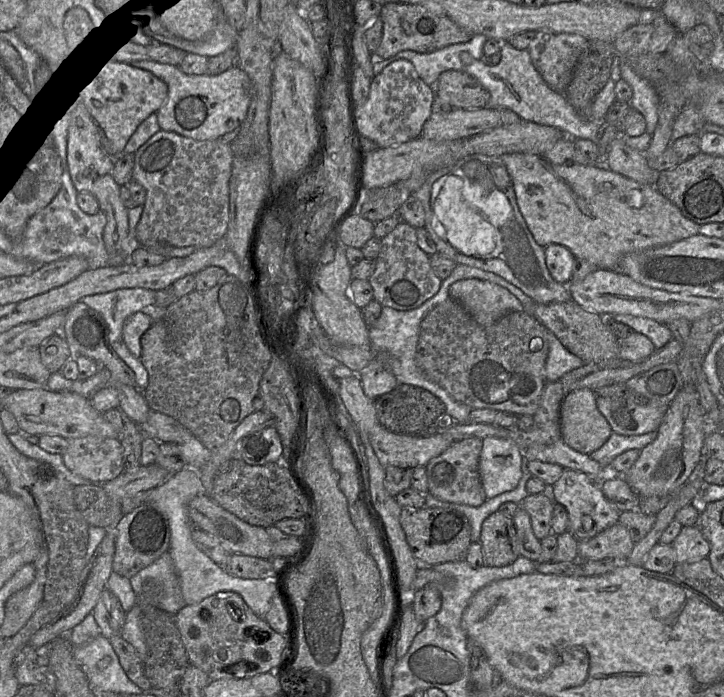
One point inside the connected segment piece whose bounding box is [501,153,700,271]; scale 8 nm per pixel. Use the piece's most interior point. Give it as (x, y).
(598, 215)

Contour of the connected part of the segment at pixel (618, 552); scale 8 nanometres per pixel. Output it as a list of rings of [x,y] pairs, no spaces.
[[[618,522],[588,540],[578,541],[578,559],[627,559],[634,544],[627,528]]]

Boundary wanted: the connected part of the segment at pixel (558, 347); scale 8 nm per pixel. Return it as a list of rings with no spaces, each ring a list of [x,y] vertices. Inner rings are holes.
[[[549,330],[547,338],[549,352],[545,363],[546,383],[558,381],[566,373],[585,364],[578,356],[569,352]]]

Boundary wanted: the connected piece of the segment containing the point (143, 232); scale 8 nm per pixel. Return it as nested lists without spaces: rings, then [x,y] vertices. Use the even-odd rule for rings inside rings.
[[[159,130],[135,153],[133,180],[146,190],[135,237],[143,247],[210,247],[226,235],[229,223],[233,152],[227,142],[197,141]]]

